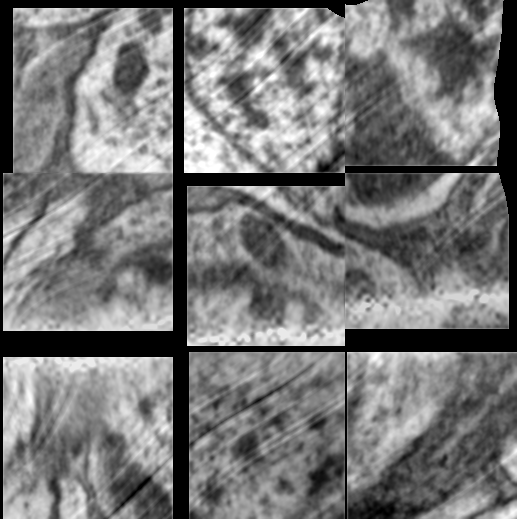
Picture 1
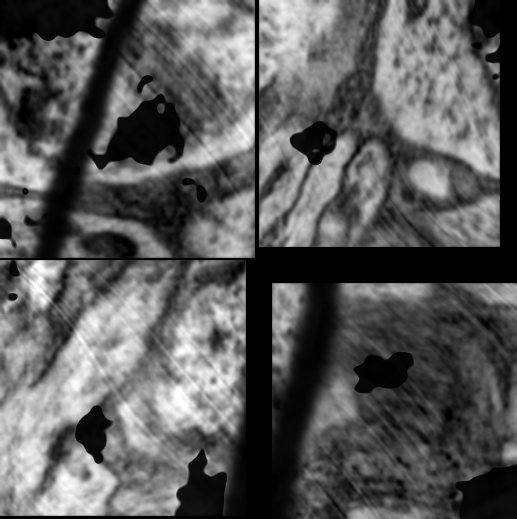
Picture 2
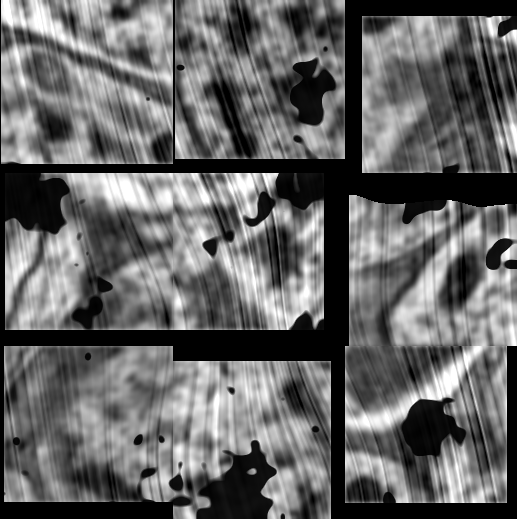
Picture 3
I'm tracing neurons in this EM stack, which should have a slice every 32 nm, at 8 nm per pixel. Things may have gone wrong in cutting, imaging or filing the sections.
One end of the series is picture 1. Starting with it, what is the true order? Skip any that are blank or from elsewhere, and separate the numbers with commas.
1, 3, 2

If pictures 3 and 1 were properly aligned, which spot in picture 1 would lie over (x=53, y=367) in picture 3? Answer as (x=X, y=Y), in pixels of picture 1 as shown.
(x=50, y=303)

